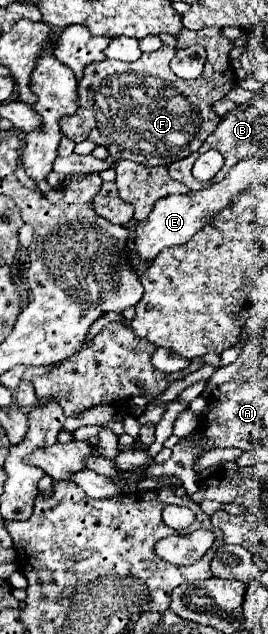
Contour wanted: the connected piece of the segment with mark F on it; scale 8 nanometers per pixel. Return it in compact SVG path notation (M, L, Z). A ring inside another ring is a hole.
M183 28L175 40L175 48L163 44L159 50L143 54L137 62L107 58L89 64L77 84L79 108L73 116L61 120L61 132L73 142L93 140L95 144L105 146L115 160L125 158L143 166L169 166L175 160L197 152L221 122L211 110L211 104L225 98L237 82L229 64L231 42L221 36L221 28L201 28L197 32ZM193 44L201 44L207 50L205 70L195 80L177 78L171 72L169 62L177 50Z

